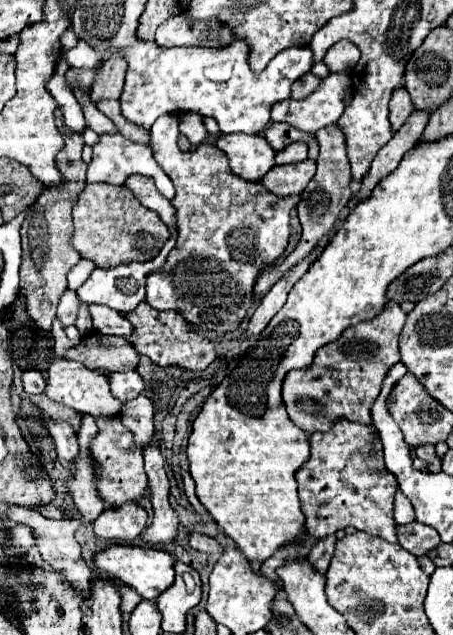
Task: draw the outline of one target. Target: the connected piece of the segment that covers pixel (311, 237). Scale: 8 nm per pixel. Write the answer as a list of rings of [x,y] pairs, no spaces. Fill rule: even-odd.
[[[338,125],[322,127],[316,133],[316,139],[318,139],[318,145],[320,145],[320,155],[318,155],[318,161],[316,161],[318,171],[316,171],[314,179],[306,185],[302,199],[298,203],[298,219],[300,219],[300,225],[302,225],[302,239],[292,253],[282,257],[282,261],[268,263],[266,269],[262,269],[262,273],[258,275],[258,279],[254,283],[254,291],[252,291],[254,301],[260,301],[276,281],[280,281],[294,265],[298,265],[302,261],[302,257],[308,257],[318,245],[322,245],[328,239],[330,231],[334,229],[336,219],[340,217],[340,211],[348,205],[348,201],[352,197],[352,189],[350,189],[352,173],[350,173],[350,163],[348,163],[346,149],[344,149],[346,143],[344,143],[342,129]]]

